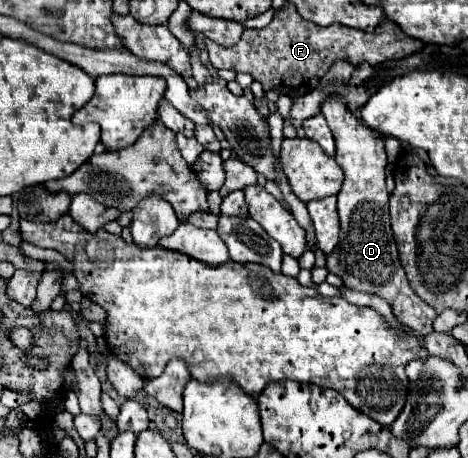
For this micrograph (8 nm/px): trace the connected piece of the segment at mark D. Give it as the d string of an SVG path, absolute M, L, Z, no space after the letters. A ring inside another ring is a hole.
M330 97L322 103L322 115L336 139L336 163L342 167L346 179L338 193L338 215L340 215L340 243L326 257L326 269L342 279L348 289L374 293L384 297L394 317L414 329L418 335L432 333L436 311L428 307L418 295L412 293L406 273L400 267L398 249L392 237L388 219L388 189L386 189L386 151L382 137L374 129L366 127L356 119L344 105L342 99Z

